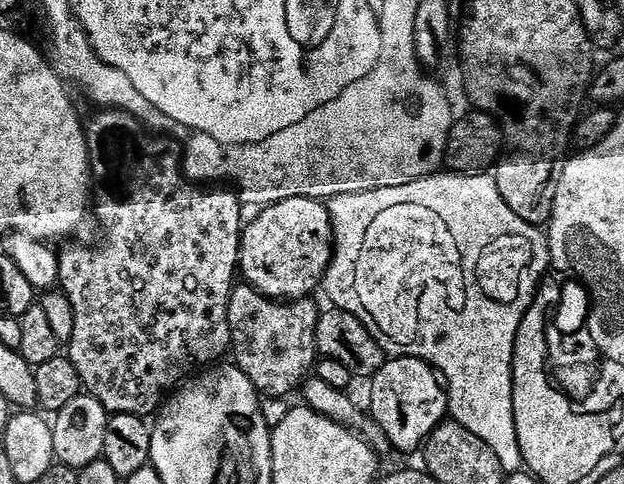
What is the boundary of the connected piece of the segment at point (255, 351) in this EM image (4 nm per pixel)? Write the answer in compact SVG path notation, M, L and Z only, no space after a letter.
M250 285L235 286L230 296L227 313L228 331L231 333L229 354L233 355L234 366L246 378L250 379L261 398L280 399L294 392L311 376L315 359L318 359L315 343L315 329L321 317L320 308L313 298L293 298L289 301L273 301L259 293Z

